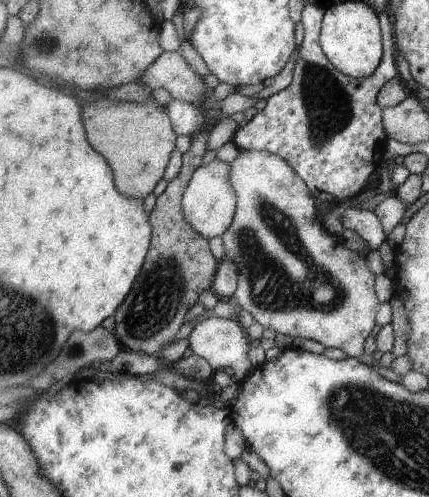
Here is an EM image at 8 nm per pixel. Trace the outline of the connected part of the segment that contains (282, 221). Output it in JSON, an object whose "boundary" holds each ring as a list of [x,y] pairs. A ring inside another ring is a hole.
{"boundary":[[[239,150],[238,158],[229,162],[231,181],[238,194],[235,222],[221,236],[225,257],[238,266],[238,286],[234,297],[250,312],[254,322],[292,338],[308,338],[326,347],[340,348],[348,357],[359,357],[366,350],[370,330],[374,328],[376,294],[374,272],[366,268],[366,260],[346,250],[334,235],[324,232],[316,216],[316,202],[308,192],[308,185],[283,157],[257,150]]]}

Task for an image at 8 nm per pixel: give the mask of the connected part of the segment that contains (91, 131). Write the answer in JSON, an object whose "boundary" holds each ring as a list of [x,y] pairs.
{"boundary":[[[106,94],[98,100],[86,100],[84,104],[84,124],[88,138],[98,152],[104,153],[115,169],[119,192],[124,196],[146,198],[166,174],[167,164],[177,148],[177,133],[166,106],[158,101],[126,102],[112,100]]]}

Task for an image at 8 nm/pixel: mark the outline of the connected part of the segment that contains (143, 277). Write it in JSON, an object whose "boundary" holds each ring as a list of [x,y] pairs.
{"boundary":[[[212,89],[206,92],[198,108],[208,118],[208,126],[204,130],[194,132],[190,148],[183,153],[182,170],[174,180],[168,183],[164,192],[157,196],[150,216],[153,229],[152,252],[147,252],[148,260],[144,261],[144,272],[140,272],[140,280],[135,280],[136,288],[132,288],[115,315],[116,334],[124,348],[130,351],[158,356],[162,348],[168,346],[186,322],[184,317],[188,313],[188,308],[196,302],[198,294],[210,288],[210,282],[214,278],[216,258],[212,256],[204,236],[195,231],[183,212],[183,196],[187,192],[187,187],[190,186],[191,179],[194,178],[195,171],[200,166],[200,160],[202,160],[200,156],[204,156],[206,152],[208,128],[214,129],[221,113],[219,102],[216,102]]]}

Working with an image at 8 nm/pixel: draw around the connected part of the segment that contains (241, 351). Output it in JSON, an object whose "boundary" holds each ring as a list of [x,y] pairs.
{"boundary":[[[207,317],[200,321],[193,329],[189,336],[189,350],[197,356],[206,359],[214,372],[225,368],[232,368],[233,376],[238,382],[246,377],[246,374],[252,372],[252,362],[248,358],[248,350],[250,350],[250,340],[244,332],[244,328],[236,322],[228,318]]]}

